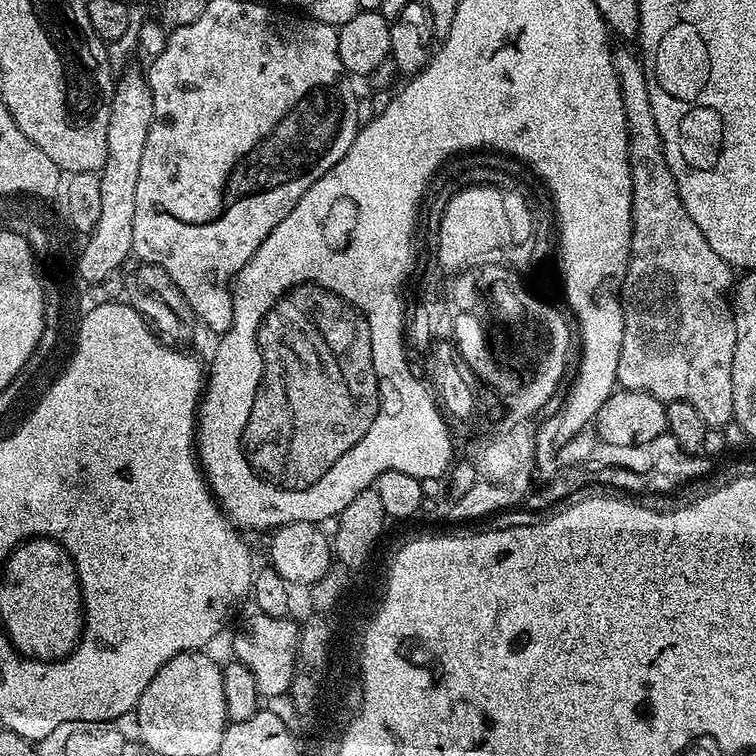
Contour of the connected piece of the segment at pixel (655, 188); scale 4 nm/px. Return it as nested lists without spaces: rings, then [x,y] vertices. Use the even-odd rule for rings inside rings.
[[[617,47],[612,53],[614,70],[620,79],[622,90],[622,106],[626,106],[626,118],[628,119],[628,157],[630,158],[630,174],[632,175],[632,253],[628,259],[628,269],[624,275],[624,281],[620,287],[620,304],[624,307],[624,333],[622,334],[622,354],[618,354],[618,374],[616,383],[624,390],[638,390],[650,394],[654,398],[663,400],[681,400],[690,402],[698,414],[707,422],[709,428],[723,429],[724,424],[733,423],[732,411],[734,410],[734,382],[730,380],[730,366],[734,362],[734,338],[736,337],[736,320],[732,317],[732,302],[730,293],[734,287],[734,269],[727,264],[718,254],[714,254],[710,242],[694,226],[694,218],[686,214],[686,206],[682,206],[682,198],[678,194],[678,186],[674,182],[674,174],[668,168],[664,157],[664,149],[660,147],[660,135],[658,134],[658,122],[654,122],[654,109],[650,107],[650,90],[648,80],[644,77],[644,65],[635,51],[627,52],[624,48]]]

